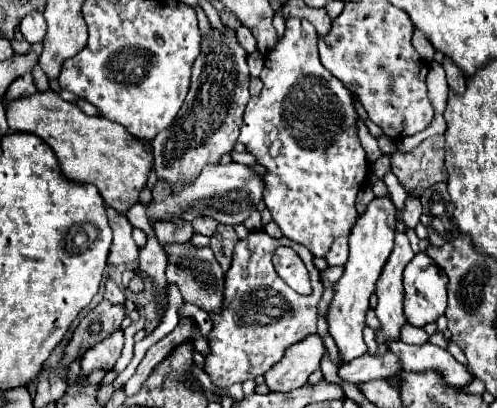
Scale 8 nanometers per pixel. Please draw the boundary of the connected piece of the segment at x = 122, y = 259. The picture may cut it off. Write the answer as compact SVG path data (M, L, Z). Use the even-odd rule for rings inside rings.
M107 207L109 225L113 229L113 247L109 253L109 265L135 263L139 257L139 247L131 237L131 223L125 215L117 215L111 207Z

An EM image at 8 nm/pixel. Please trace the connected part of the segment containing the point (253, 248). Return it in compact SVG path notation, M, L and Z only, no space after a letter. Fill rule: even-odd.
M251 231L233 251L231 269L225 275L225 311L211 315L213 331L209 333L211 355L205 359L205 371L217 387L229 387L265 375L277 361L283 359L287 347L317 333L317 305L323 295L319 269L313 265L313 255L307 247L293 243L287 237L273 239L265 231ZM279 245L287 245L299 253L309 269L313 293L309 297L293 291L275 271L271 257Z

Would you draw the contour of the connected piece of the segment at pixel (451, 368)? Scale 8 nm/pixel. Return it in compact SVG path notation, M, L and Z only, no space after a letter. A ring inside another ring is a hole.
M393 341L389 343L389 349L401 359L405 371L437 371L449 387L465 387L473 381L469 369L451 357L447 349L441 349L437 345L407 345L403 341Z

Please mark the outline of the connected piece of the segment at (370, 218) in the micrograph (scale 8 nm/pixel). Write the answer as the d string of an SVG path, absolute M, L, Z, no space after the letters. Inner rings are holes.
M377 197L373 199L365 213L357 217L357 223L351 229L349 235L349 259L345 263L343 277L335 283L335 297L329 307L327 323L329 333L335 339L339 347L341 361L355 359L359 355L367 353L367 345L363 341L363 327L365 327L365 313L369 309L369 297L375 291L375 281L379 279L385 261L389 259L393 251L393 237L395 237L395 223L397 223L397 211L391 201L391 197Z

